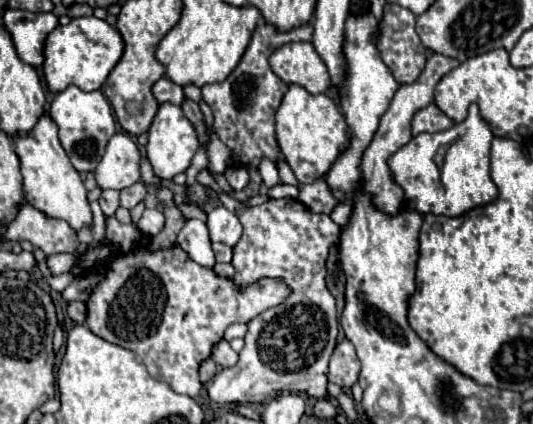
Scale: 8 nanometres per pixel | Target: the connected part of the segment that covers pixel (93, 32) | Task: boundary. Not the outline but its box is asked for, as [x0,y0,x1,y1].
[41,16,123,94]

